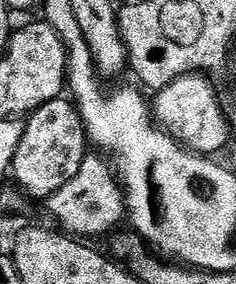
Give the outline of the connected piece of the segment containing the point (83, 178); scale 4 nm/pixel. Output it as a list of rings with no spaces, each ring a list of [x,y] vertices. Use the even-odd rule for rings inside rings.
[[[90,153],[80,165],[80,173],[64,185],[48,200],[50,215],[57,226],[71,237],[81,237],[90,241],[93,235],[109,236],[118,222],[126,215],[124,192],[112,170],[111,164],[101,154]],[[110,231],[110,232],[109,232]],[[83,235],[83,236],[82,236]]]

